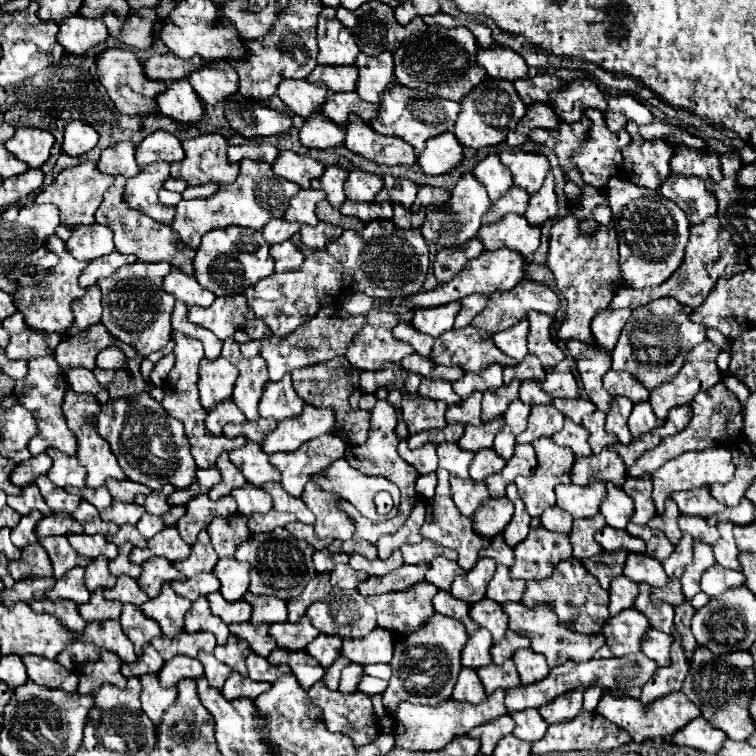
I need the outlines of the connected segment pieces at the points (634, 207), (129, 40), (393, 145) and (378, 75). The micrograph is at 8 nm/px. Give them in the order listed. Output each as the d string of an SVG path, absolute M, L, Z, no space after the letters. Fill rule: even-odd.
M612 177L606 185L606 195L610 199L614 229L620 241L622 279L630 287L654 287L664 283L684 259L690 229L684 211L670 199L662 197L660 191L638 187L626 177Z
M136 9L128 11L128 17L124 21L116 19L114 11L106 11L102 21L108 27L108 33L116 37L120 43L132 47L132 49L148 49L152 45L152 29L156 23L154 9Z
M348 115L346 123L346 139L344 145L360 153L366 159L372 159L376 163L384 165L414 165L416 163L416 153L412 145L404 143L402 139L380 135L368 127L358 115Z
M388 51L370 57L360 53L354 61L354 65L360 71L356 93L370 103L380 103L380 95L388 85L394 83L394 61Z

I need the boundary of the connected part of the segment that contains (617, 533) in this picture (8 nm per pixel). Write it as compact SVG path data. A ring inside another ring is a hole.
M608 525L596 533L596 541L602 545L604 551L618 551L618 549L644 551L644 541L640 537L632 537L626 531L612 529Z

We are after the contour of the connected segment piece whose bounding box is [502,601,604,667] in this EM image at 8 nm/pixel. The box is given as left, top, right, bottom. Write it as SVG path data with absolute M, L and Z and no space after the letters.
M502 603L504 611L510 617L510 629L528 637L532 641L532 649L540 655L546 657L550 667L558 667L566 661L588 661L592 659L592 655L604 645L604 635L602 633L590 633L590 635L582 635L570 627L560 625L558 615L554 611L552 605L542 603L536 607L526 607L522 603Z

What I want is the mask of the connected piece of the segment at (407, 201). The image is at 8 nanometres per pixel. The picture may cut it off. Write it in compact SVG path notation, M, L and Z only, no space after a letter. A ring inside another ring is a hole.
M386 175L384 187L376 195L376 201L392 201L392 203L396 201L396 203L402 203L406 209L410 209L416 199L416 187L418 185L406 177Z

